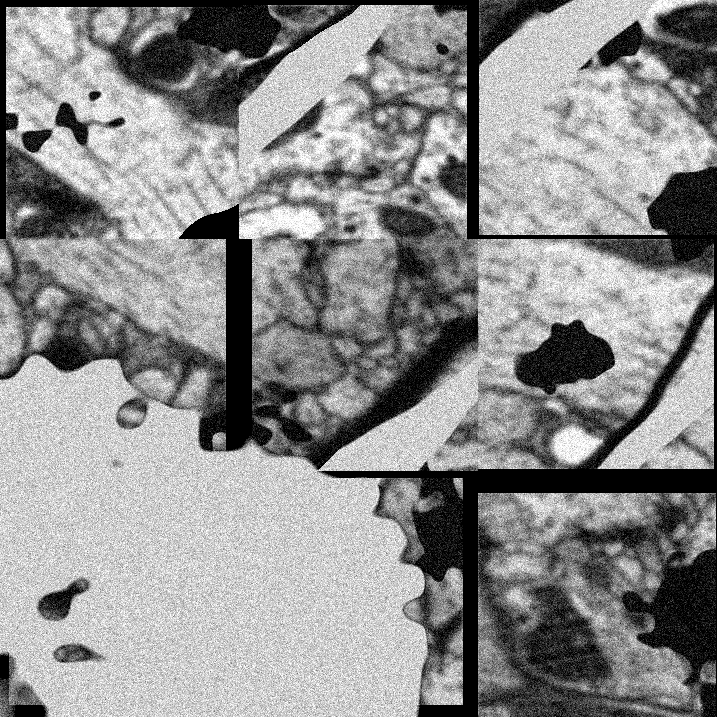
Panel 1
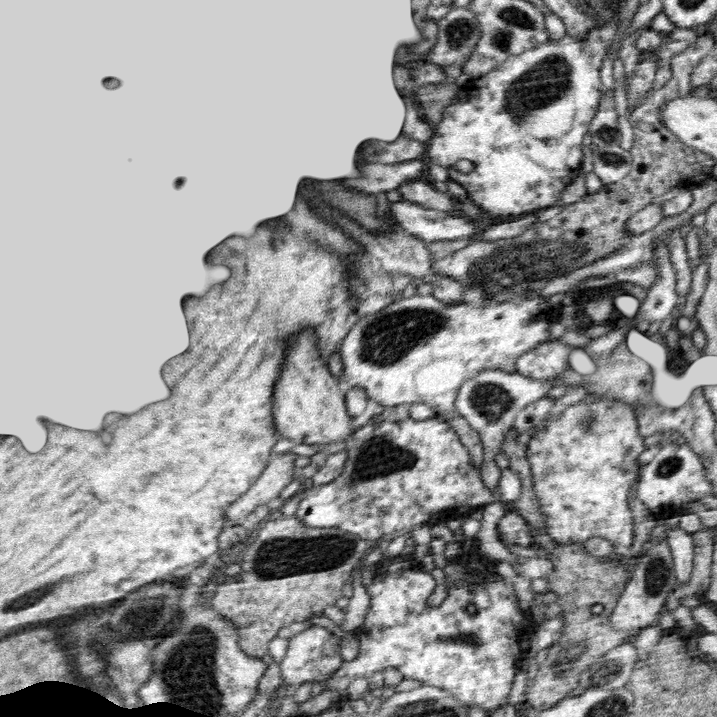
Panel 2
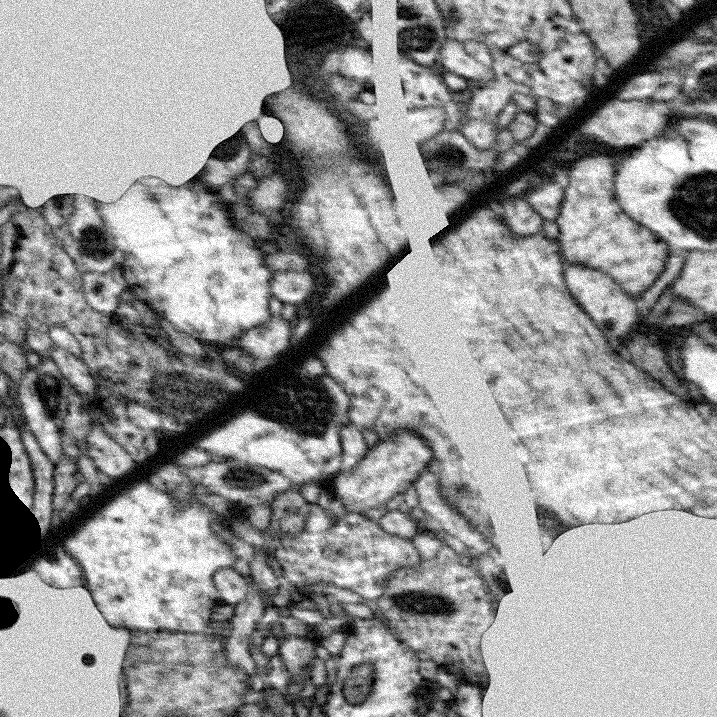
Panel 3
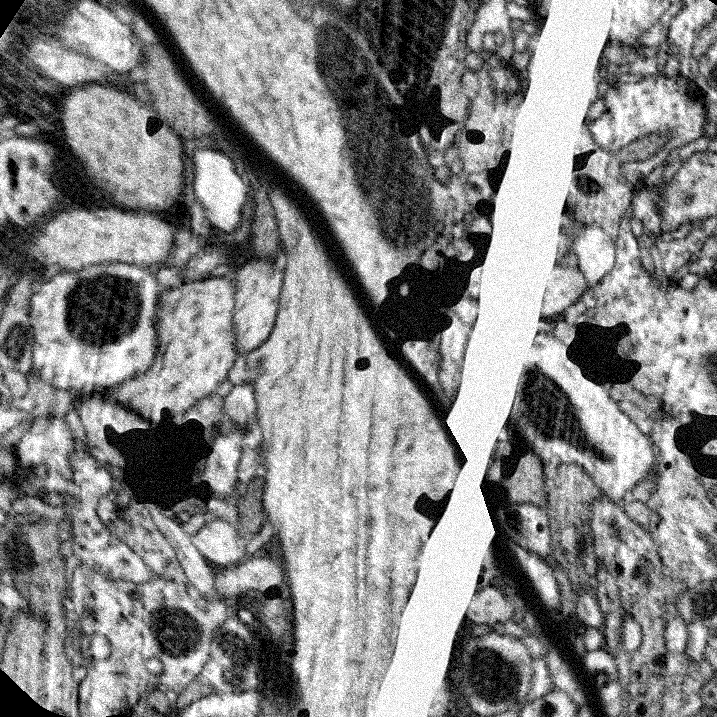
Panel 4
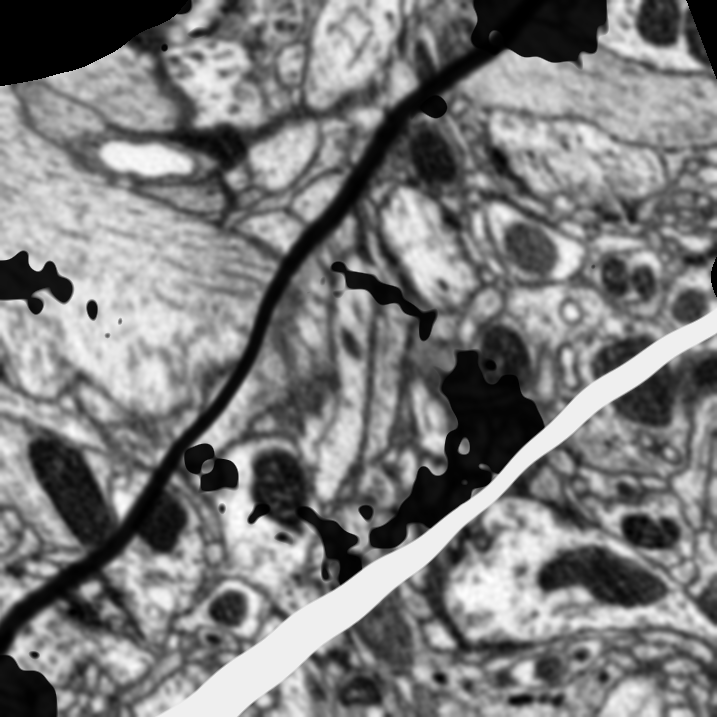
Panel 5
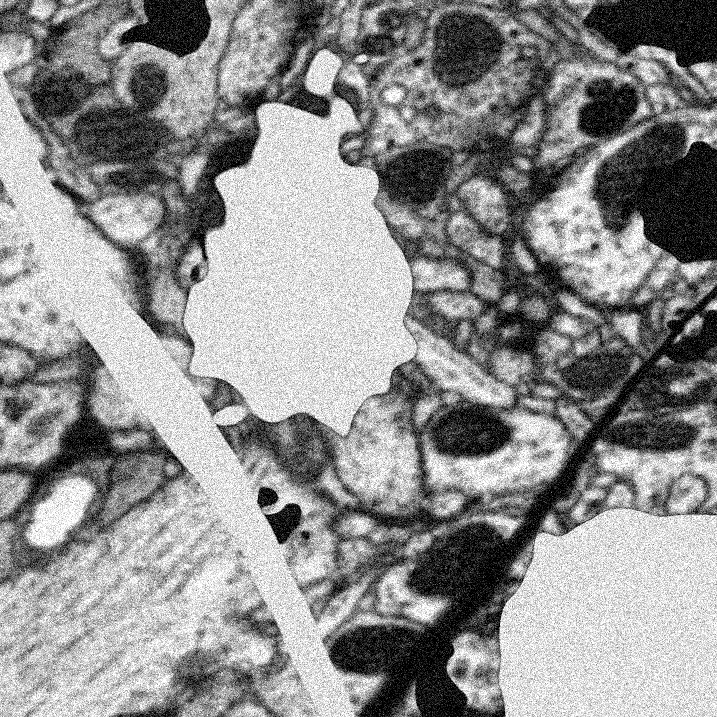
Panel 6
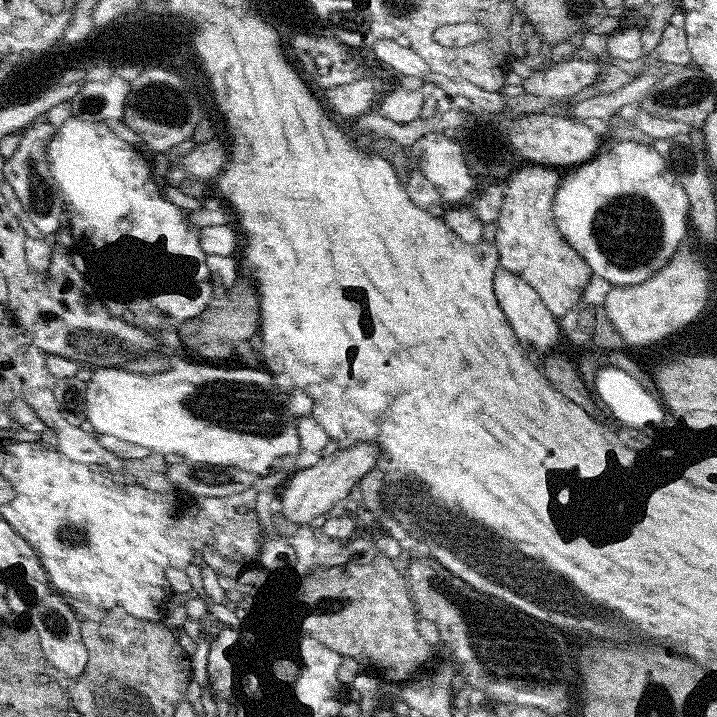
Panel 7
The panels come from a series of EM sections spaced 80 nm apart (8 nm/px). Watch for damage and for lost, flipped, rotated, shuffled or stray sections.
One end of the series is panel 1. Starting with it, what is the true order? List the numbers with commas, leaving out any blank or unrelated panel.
1, 4, 7, 3, 2, 5, 6

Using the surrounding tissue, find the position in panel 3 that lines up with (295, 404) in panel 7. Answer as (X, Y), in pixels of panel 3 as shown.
(325, 401)

